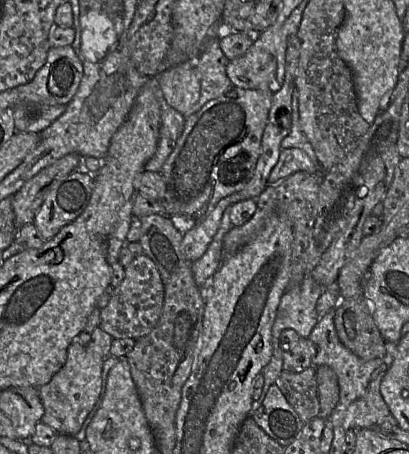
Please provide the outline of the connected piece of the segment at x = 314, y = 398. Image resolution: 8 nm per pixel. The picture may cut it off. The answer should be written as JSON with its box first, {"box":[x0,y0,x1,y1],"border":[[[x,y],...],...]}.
{"box":[275,366,320,423],"border":[[[310,366],[297,373],[282,371],[275,381],[275,385],[303,423],[318,416],[320,411],[316,369],[317,367]]]}

